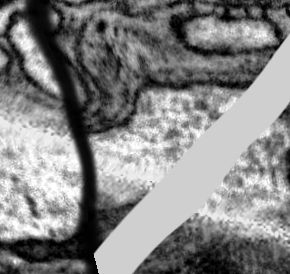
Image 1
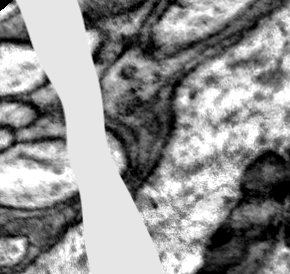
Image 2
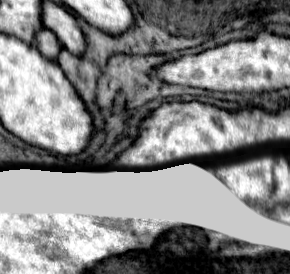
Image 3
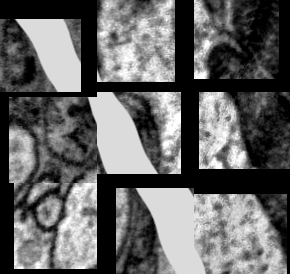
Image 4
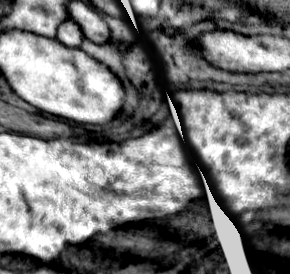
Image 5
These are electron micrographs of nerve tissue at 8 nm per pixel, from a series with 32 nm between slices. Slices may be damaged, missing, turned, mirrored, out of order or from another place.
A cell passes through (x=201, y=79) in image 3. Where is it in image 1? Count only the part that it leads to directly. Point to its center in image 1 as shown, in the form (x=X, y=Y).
(x=209, y=34)

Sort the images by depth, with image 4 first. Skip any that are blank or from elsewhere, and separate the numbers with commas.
4, 1, 5, 2, 3

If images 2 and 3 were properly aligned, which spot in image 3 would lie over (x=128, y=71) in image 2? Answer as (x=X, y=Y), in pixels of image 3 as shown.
(x=142, y=74)

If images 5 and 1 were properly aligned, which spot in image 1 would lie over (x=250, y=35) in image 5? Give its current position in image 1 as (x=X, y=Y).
(x=238, y=15)

